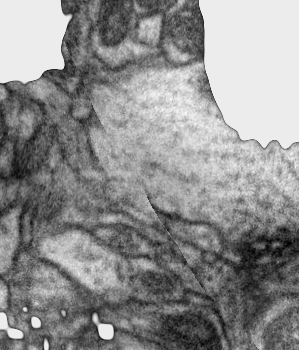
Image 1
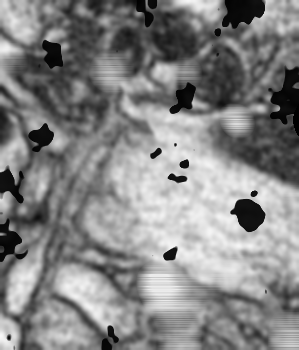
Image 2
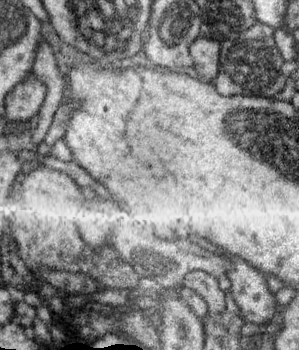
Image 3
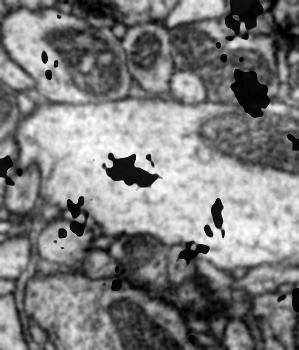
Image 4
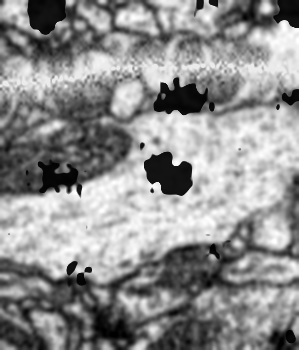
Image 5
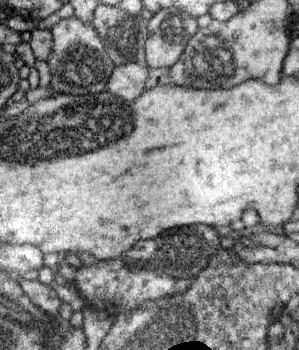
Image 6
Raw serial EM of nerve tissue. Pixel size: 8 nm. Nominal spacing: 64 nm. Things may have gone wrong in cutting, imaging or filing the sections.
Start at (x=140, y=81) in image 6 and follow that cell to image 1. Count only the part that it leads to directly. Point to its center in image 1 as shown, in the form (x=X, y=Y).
(x=150, y=28)

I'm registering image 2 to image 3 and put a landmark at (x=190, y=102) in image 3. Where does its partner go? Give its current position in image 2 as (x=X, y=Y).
(x=160, y=124)

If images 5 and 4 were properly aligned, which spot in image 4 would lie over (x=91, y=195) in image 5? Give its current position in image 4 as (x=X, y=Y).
(x=233, y=177)

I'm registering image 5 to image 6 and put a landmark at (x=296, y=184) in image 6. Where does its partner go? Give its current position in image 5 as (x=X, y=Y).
(x=297, y=203)

